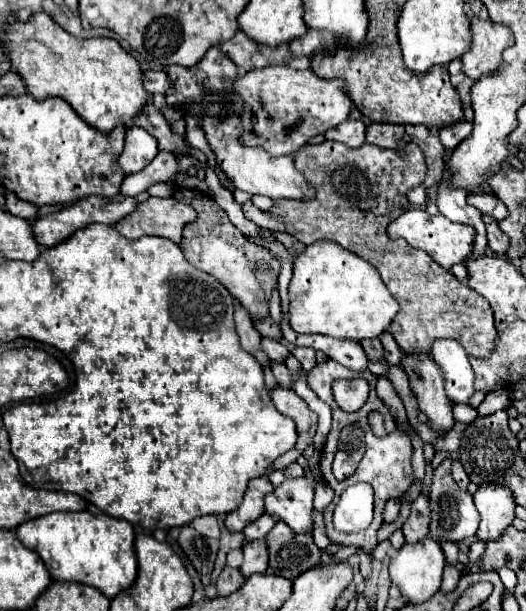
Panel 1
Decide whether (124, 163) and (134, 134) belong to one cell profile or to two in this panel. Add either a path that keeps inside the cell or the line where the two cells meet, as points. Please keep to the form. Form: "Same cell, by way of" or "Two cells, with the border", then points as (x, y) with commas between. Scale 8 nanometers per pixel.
Same cell, by way of (135, 149)

